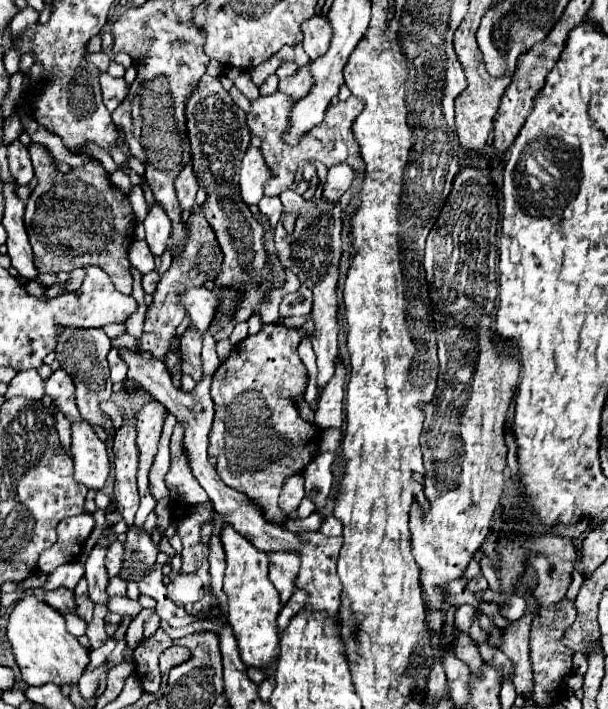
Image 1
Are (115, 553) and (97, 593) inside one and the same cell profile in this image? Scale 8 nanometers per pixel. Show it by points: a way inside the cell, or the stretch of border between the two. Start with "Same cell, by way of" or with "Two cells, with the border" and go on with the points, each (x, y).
Two cells, with the border (107, 546), (105, 567), (109, 579)

